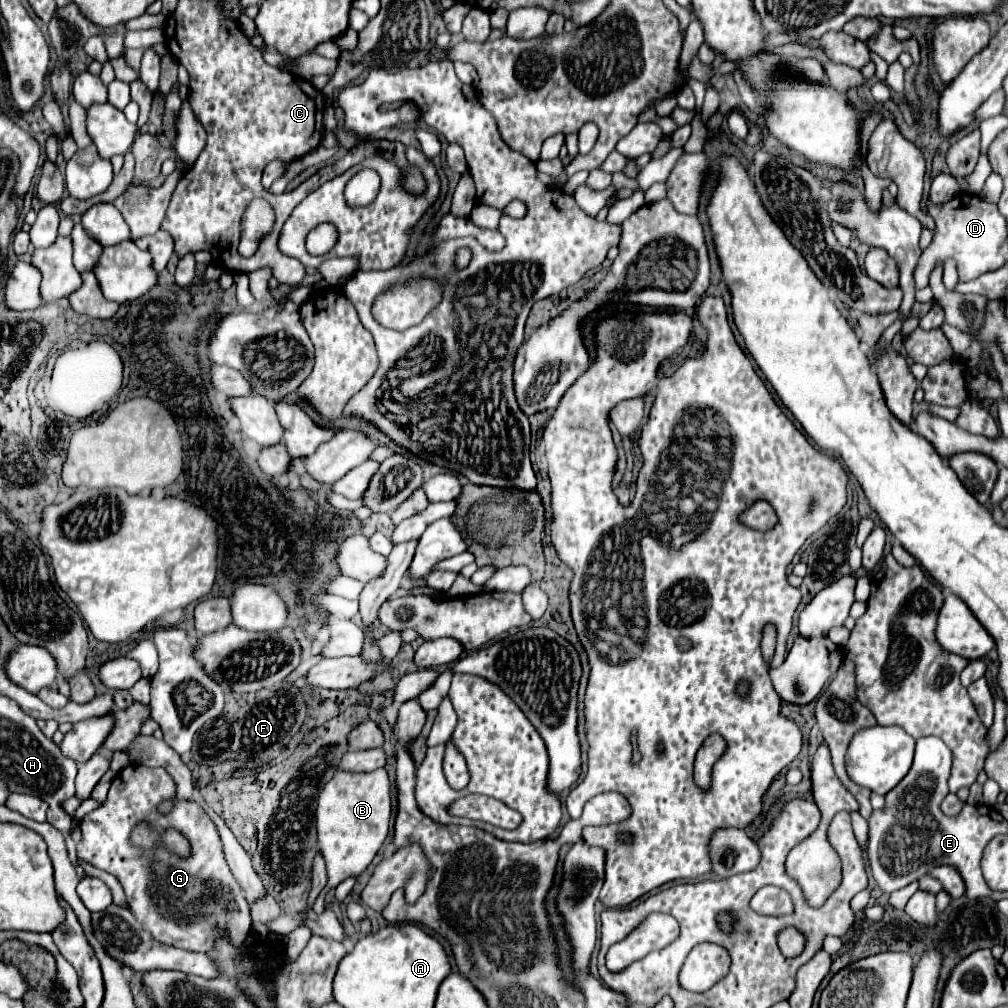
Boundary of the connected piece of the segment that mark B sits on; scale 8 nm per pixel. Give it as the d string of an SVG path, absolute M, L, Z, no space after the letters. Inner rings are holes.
M384 768L374 772L336 772L334 778L322 788L316 808L318 852L326 862L328 884L324 894L336 888L346 878L358 878L374 860L376 852L388 836L388 822L392 814L390 780Z

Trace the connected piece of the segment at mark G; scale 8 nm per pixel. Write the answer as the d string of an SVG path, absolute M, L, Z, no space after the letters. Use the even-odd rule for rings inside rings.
M128 764L114 778L106 802L80 820L82 842L76 846L78 856L88 860L92 866L96 866L100 870L114 874L120 880L132 914L136 914L138 922L144 924L146 930L158 942L174 946L174 948L182 948L182 950L192 950L192 952L212 952L214 942L218 938L226 936L232 946L240 946L252 928L250 906L244 898L244 890L240 888L238 880L232 876L232 872L228 868L220 834L218 834L214 822L210 820L210 816L206 816L206 812L202 812L202 808L198 808L198 804L194 804L194 802L188 802L188 800L176 802L170 814L166 814L166 816L160 814L158 804L162 800L168 800L174 796L176 796L176 782L164 768L142 768L138 764ZM142 822L148 824L150 828L154 828L156 832L166 832L170 828L182 832L182 836L188 838L190 854L186 858L182 858L182 856L174 854L166 844L152 846L152 848L134 846L130 840L130 832L134 826L142 824Z

